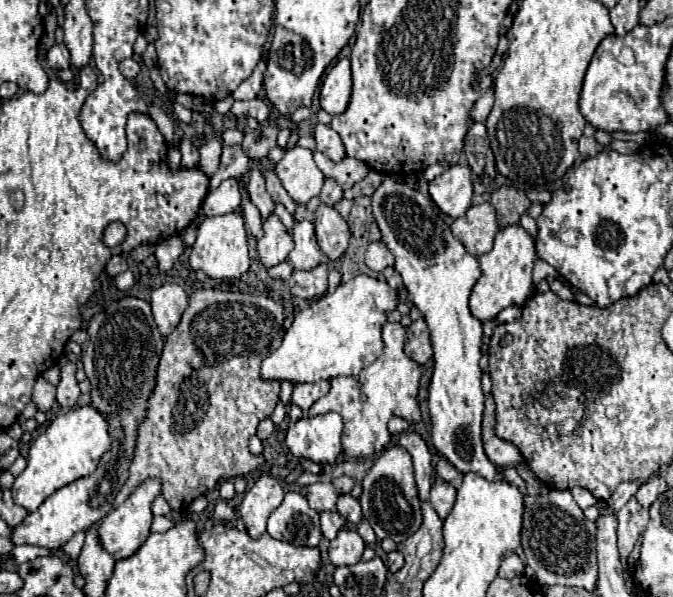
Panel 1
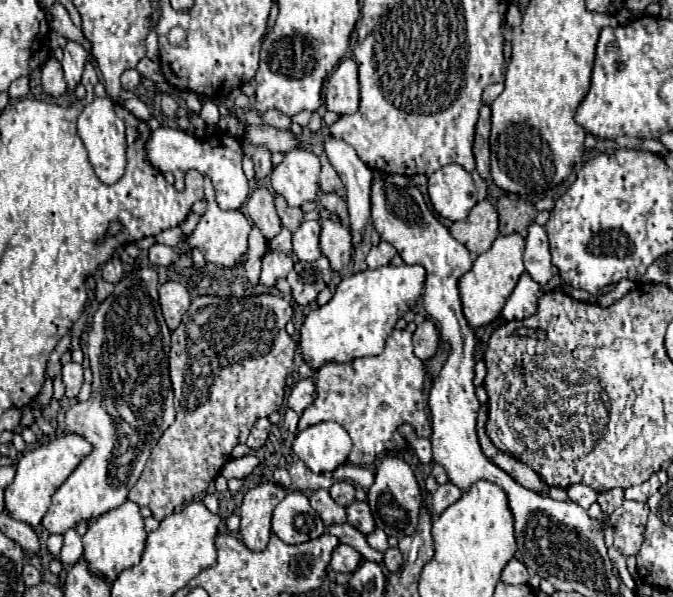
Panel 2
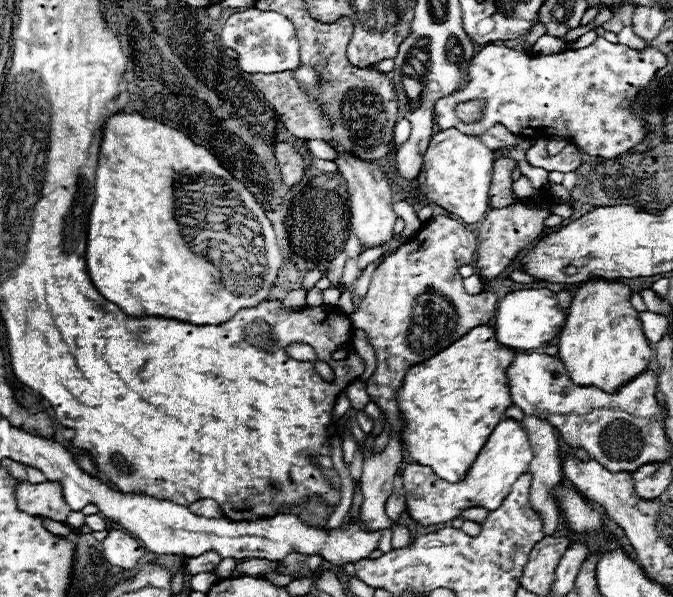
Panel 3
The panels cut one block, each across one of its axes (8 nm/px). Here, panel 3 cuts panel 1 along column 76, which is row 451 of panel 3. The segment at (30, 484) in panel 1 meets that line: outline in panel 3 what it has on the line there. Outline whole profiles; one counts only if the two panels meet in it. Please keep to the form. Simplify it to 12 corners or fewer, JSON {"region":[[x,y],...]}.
{"region":[[480,326],[408,368],[414,462],[464,478],[504,410],[514,352]]}

